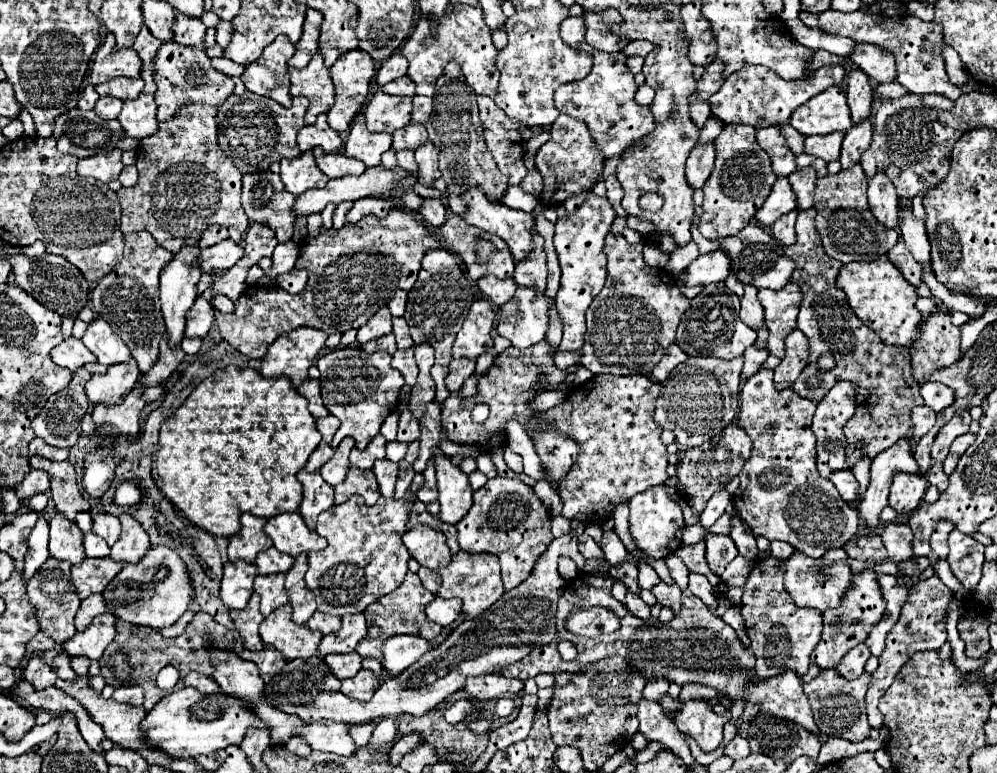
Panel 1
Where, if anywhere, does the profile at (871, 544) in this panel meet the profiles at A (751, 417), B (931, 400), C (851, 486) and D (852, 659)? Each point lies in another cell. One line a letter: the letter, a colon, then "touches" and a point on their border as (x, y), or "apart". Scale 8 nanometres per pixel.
A: touches (850, 540)
B: apart
C: apart
D: apart

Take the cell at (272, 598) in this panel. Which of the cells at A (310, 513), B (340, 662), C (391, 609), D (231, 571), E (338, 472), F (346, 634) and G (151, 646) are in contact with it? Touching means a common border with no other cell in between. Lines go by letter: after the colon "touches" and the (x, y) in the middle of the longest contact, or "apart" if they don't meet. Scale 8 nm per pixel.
A: apart
B: apart
C: apart
D: touches (253, 583)
E: apart
F: apart
G: apart

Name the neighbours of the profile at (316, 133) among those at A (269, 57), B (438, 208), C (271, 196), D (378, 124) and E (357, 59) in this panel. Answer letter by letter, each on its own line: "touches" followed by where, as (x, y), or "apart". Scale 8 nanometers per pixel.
A: apart
B: apart
C: apart
D: apart
E: touches (331, 127)

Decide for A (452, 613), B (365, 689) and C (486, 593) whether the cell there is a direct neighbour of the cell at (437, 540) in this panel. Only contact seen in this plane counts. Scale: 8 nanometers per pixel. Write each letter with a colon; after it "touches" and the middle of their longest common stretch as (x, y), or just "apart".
A: apart
B: apart
C: touches (447, 565)

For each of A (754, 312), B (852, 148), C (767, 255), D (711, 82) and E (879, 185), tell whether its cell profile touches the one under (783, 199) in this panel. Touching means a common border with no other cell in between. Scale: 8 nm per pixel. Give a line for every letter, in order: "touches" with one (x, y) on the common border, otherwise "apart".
A: apart
B: apart
C: touches (761, 226)
D: apart
E: apart

